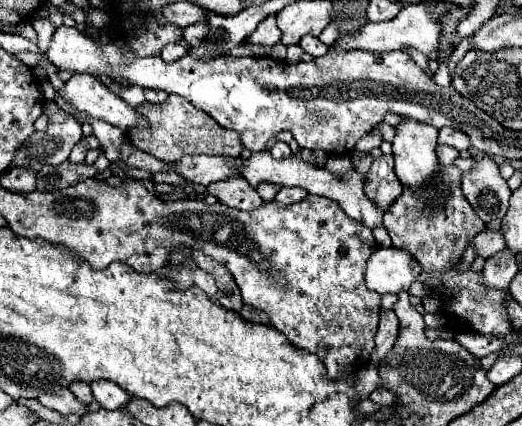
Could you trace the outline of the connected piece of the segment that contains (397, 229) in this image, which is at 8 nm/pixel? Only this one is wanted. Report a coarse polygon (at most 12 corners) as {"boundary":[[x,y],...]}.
{"boundary":[[458,150],[384,214],[392,246],[426,270],[456,264],[486,228],[460,190]]}

